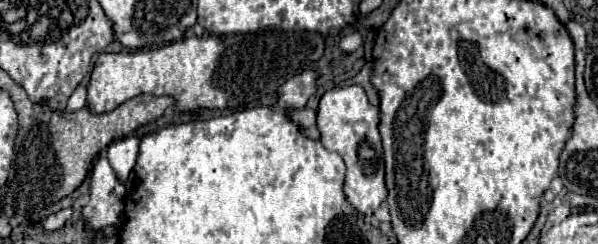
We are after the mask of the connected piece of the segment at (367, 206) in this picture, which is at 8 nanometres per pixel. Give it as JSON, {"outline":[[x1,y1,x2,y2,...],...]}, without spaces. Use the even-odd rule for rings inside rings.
{"outline":[[362,86,328,90,318,106,318,130,324,148,338,152,346,164,344,194,346,200,364,214,374,212,386,200,384,184,384,150,378,132,378,108,368,102]]}

